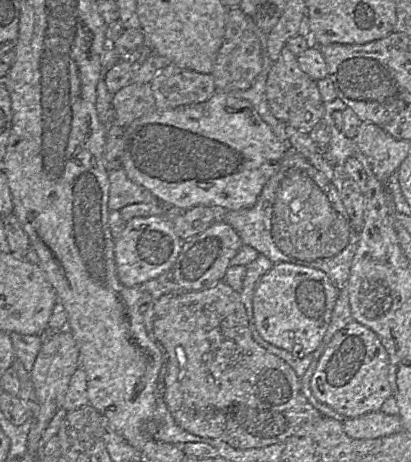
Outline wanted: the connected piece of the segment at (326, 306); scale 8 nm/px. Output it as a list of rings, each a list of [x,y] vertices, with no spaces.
[[[288,262],[273,264],[259,280],[253,296],[253,318],[262,338],[302,358],[322,343],[339,289],[325,272]]]

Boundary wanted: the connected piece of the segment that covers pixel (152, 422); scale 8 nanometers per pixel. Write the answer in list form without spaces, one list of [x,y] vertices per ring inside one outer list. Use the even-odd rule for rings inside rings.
[[[160,393],[157,395],[155,413],[145,423],[145,432],[151,439],[175,445],[203,443],[203,437],[189,433],[175,422]]]

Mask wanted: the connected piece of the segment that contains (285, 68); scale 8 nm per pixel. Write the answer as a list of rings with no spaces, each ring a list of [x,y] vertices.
[[[287,46],[273,62],[266,81],[266,98],[272,114],[286,125],[303,133],[310,133],[322,121],[325,103],[320,95],[317,81],[304,73],[295,56]]]

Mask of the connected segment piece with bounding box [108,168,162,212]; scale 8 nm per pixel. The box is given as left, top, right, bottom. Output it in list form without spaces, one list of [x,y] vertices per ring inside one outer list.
[[[123,168],[109,172],[109,212],[137,203],[162,203],[149,190],[130,180]]]

